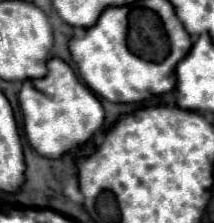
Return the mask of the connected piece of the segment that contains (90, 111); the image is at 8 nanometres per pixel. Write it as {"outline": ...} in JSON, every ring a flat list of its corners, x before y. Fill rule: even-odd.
{"outline":[[50,59,48,61,48,75,44,79,32,79,32,87,24,85,18,93,18,101,22,107,22,115,24,115,26,137,28,137,30,145,44,157,56,159,56,157,64,155,68,149,86,143,94,135,94,131,100,129,104,123,104,109,102,109,98,97,84,83,78,81,72,67,68,63,64,63,62,59]]}

